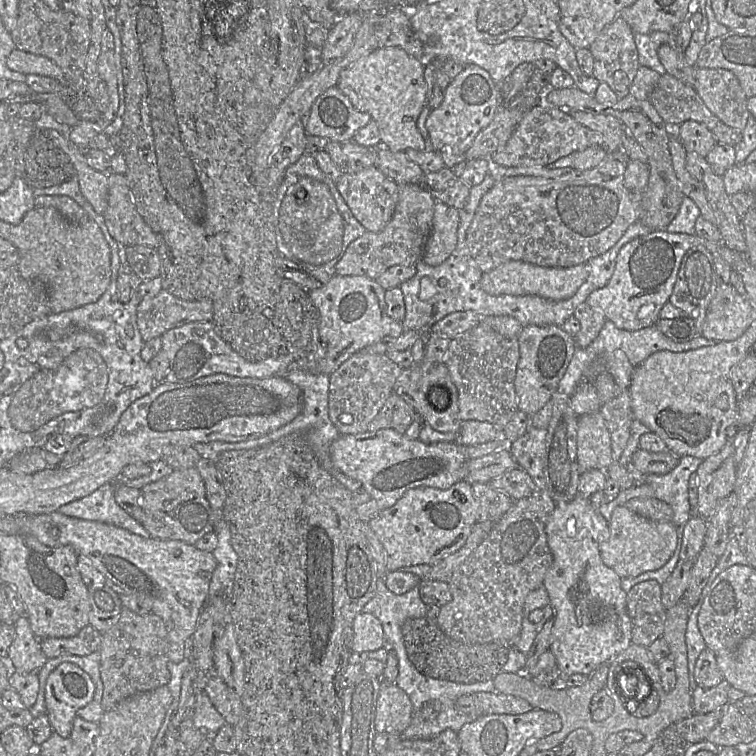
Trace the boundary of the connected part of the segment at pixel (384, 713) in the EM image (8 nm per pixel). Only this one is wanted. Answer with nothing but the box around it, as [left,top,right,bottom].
[376,681,413,733]

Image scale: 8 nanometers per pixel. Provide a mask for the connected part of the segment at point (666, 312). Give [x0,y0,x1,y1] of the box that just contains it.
[656,301,699,343]

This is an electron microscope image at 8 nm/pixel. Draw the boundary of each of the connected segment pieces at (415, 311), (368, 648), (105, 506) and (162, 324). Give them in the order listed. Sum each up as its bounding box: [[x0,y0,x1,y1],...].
[[400,163,653,330],[352,613,384,653],[58,483,151,537],[137,290,211,342]]

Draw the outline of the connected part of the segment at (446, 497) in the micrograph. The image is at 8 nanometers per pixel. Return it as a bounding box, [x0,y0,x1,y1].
[367,481,479,572]

